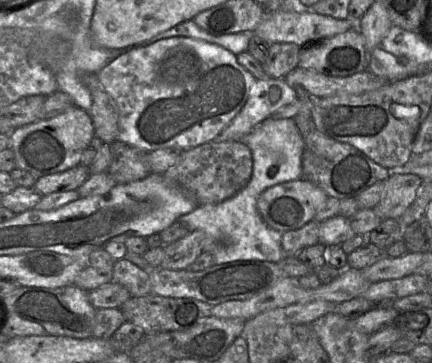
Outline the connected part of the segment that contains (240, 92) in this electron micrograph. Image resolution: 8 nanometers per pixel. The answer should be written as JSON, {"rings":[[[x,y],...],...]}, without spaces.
{"rings":[[[182,36],[161,39],[147,46],[134,48],[120,55],[98,72],[98,79],[105,92],[114,100],[118,107],[119,128],[117,141],[144,151],[155,151],[164,148],[190,150],[204,143],[214,141],[241,111],[256,80],[249,71],[238,63],[237,55],[229,50],[214,43]]]}

